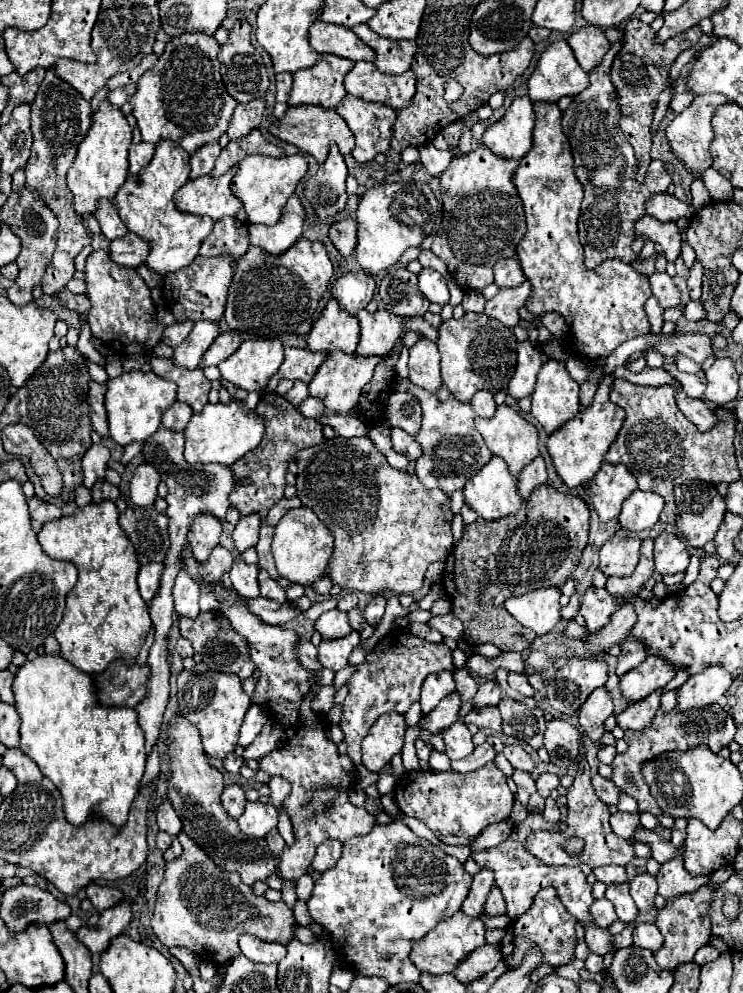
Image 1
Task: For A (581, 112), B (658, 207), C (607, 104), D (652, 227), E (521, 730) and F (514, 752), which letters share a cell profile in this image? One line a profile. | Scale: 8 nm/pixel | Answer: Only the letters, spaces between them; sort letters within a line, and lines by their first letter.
A C
B
D
E
F

